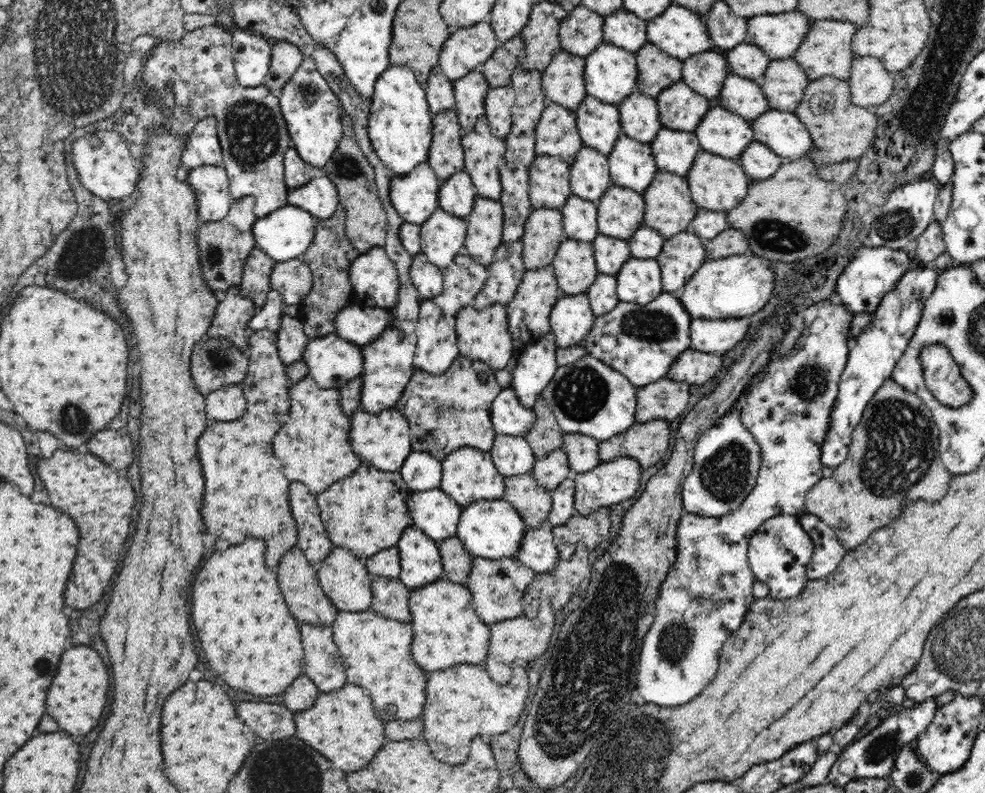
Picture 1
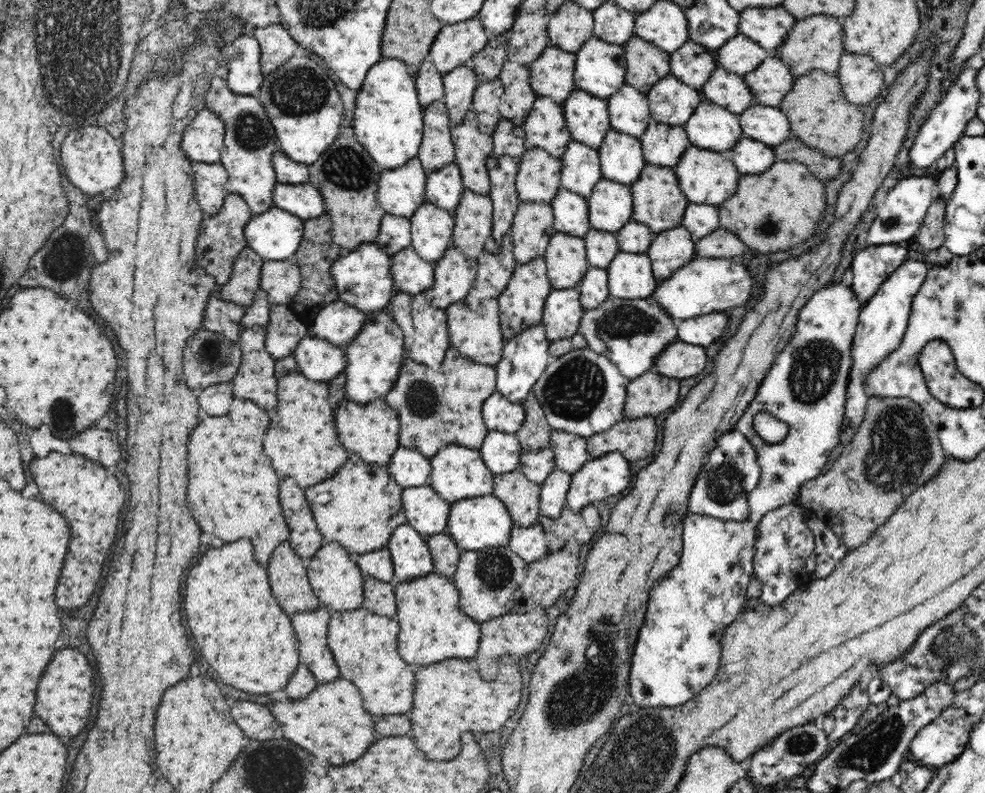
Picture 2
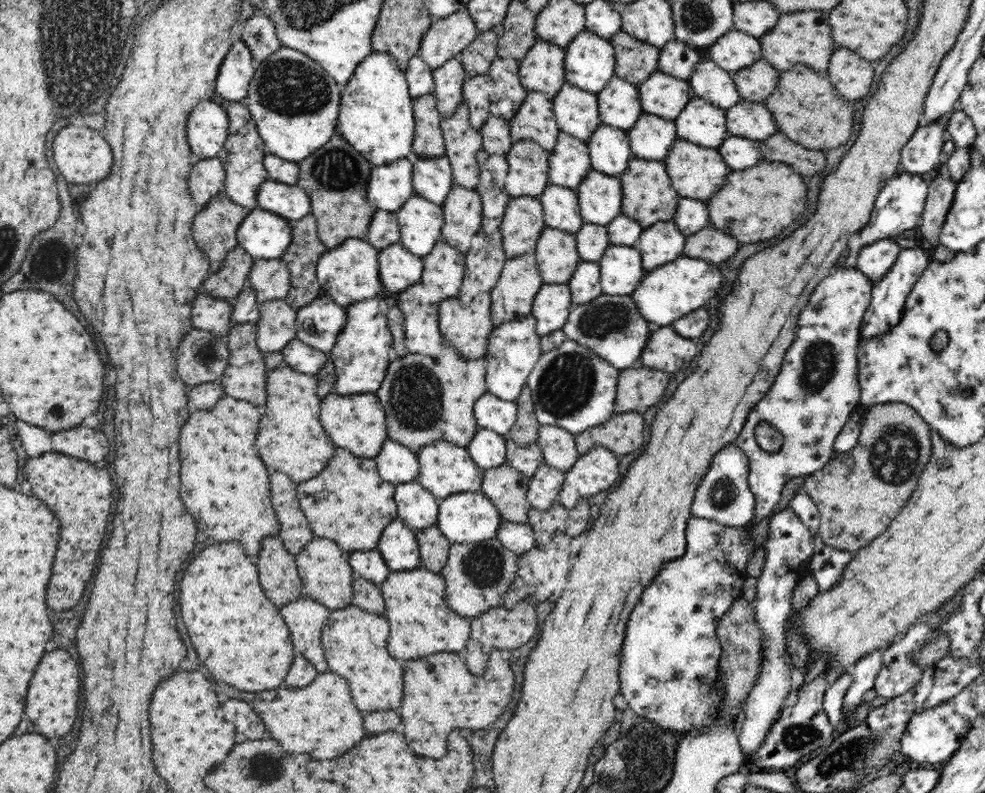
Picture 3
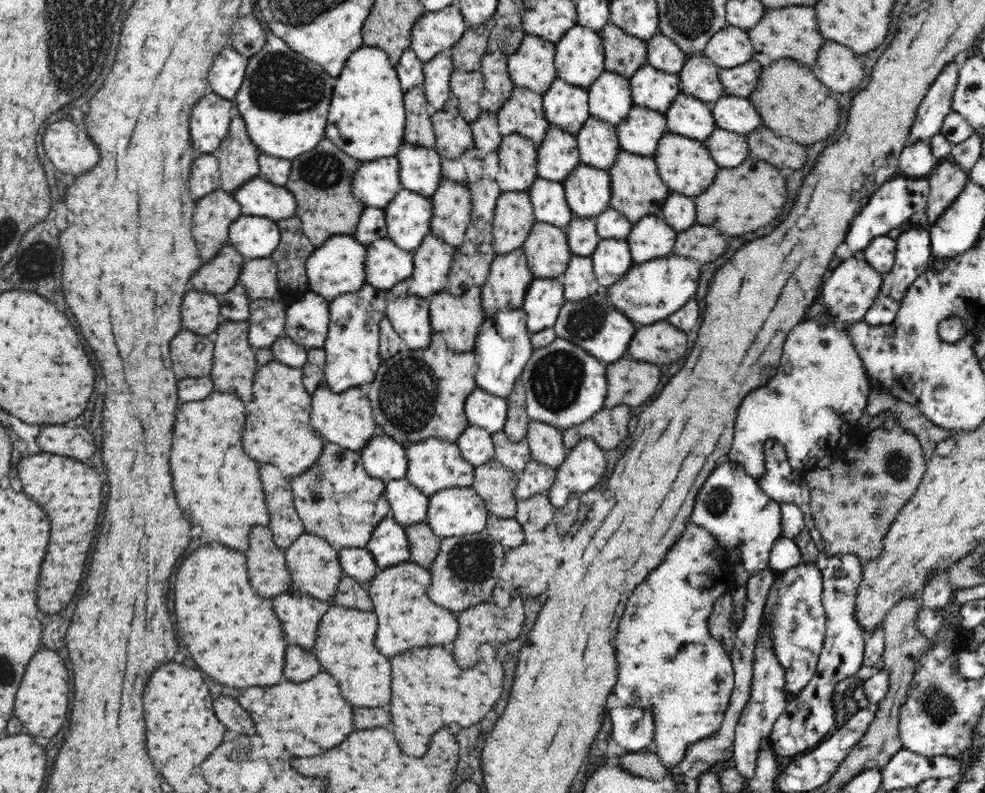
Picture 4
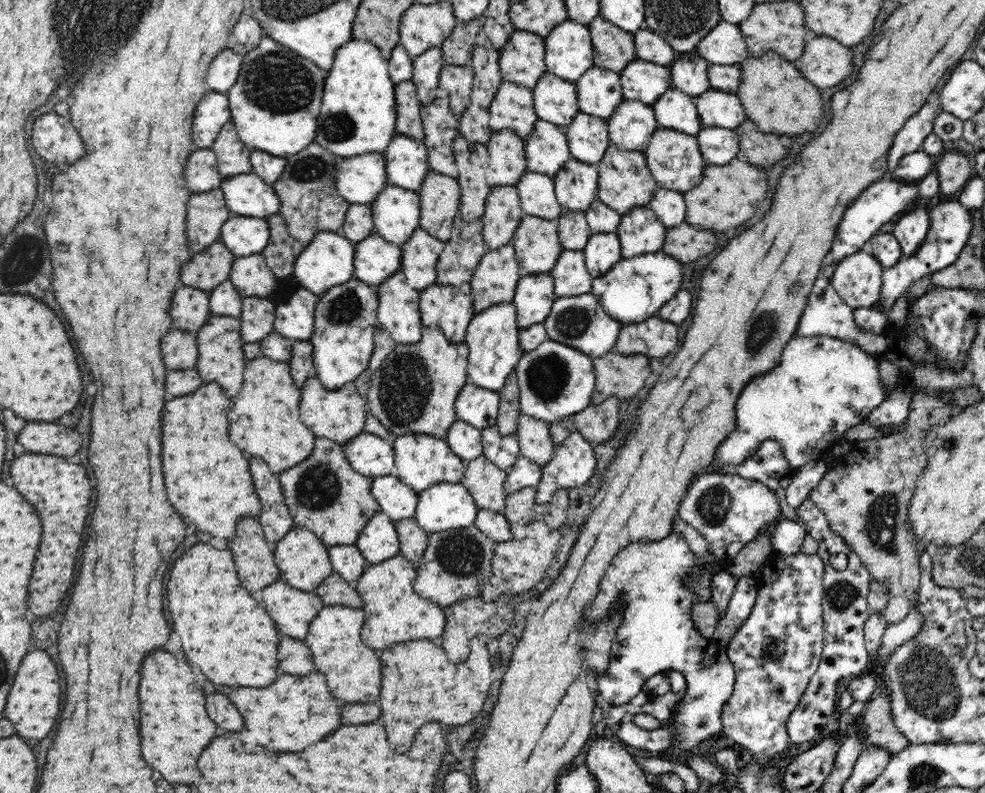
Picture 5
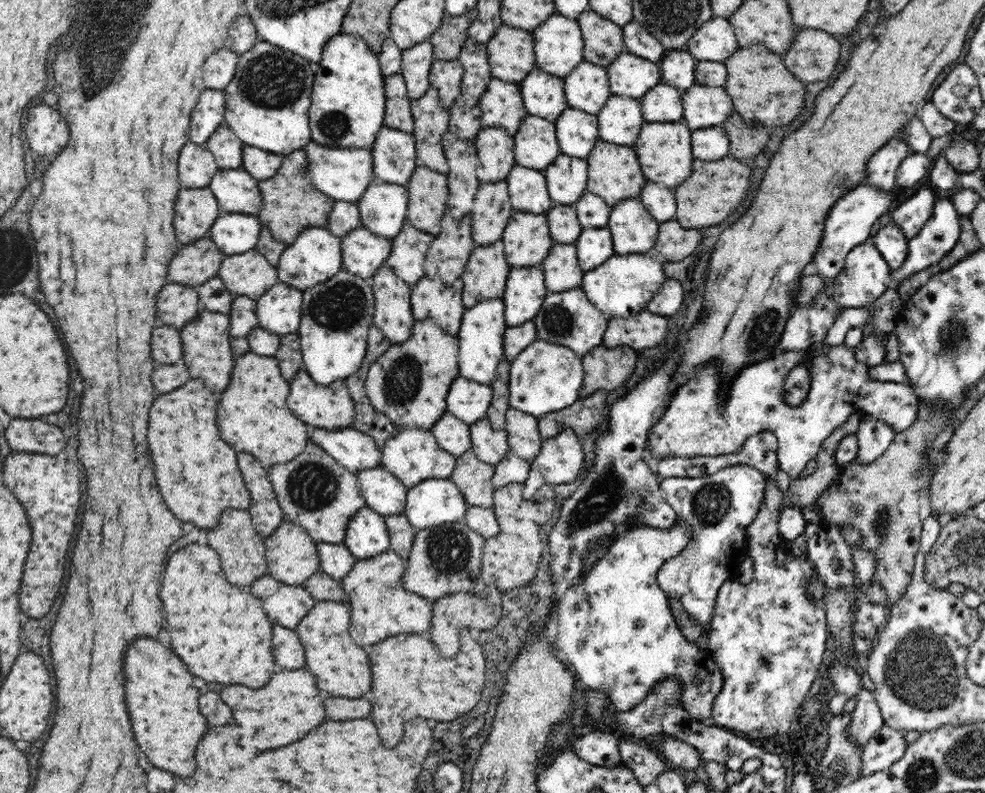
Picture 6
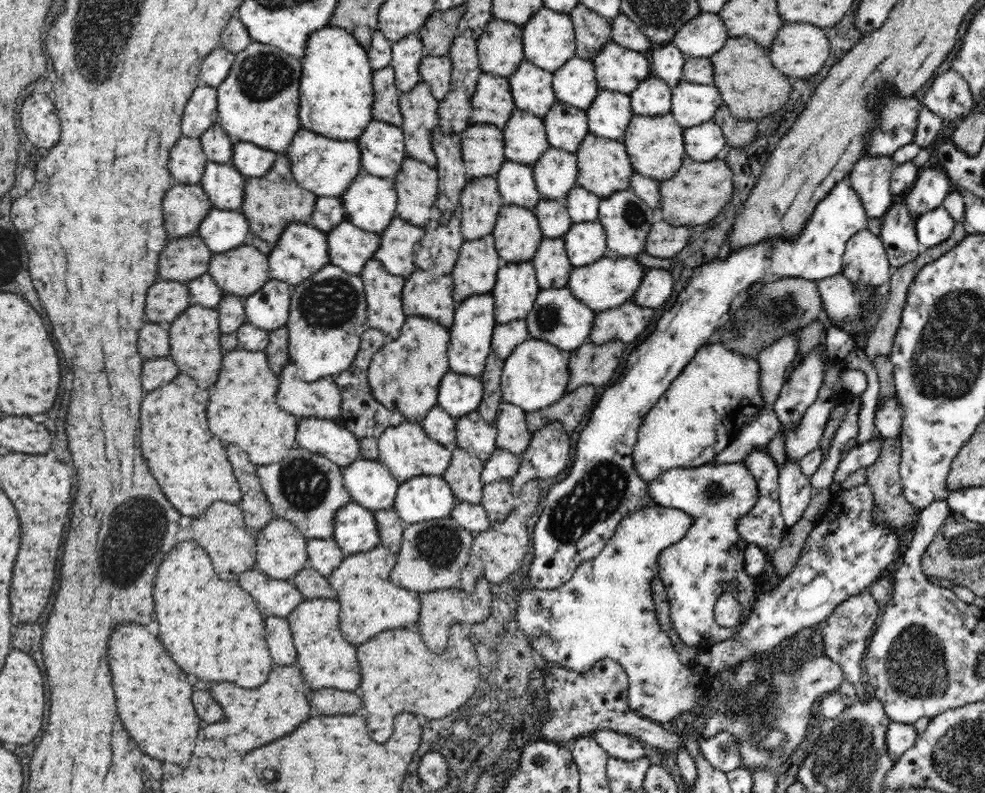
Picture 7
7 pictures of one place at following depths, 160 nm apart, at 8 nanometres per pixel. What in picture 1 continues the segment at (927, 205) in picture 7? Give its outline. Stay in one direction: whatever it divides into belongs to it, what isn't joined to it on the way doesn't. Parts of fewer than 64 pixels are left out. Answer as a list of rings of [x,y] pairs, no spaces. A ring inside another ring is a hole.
[[[930,266],[910,269],[897,282],[896,288],[882,299],[873,314],[871,325],[850,347],[845,368],[840,376],[838,394],[830,410],[829,430],[821,447],[823,467],[836,469],[846,461],[851,446],[852,431],[862,420],[868,401],[872,400],[875,392],[884,384],[884,380],[892,376],[896,363],[912,340],[923,313],[923,302],[926,302],[935,291],[940,272],[941,270]]]

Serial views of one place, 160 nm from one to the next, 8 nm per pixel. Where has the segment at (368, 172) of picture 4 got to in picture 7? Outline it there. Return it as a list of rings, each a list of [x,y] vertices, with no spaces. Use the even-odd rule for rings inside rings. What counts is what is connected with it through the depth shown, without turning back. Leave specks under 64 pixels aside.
[[[302,127],[286,150],[291,162],[292,174],[302,188],[316,194],[341,198],[354,179],[363,173],[361,152],[356,141],[328,139]]]

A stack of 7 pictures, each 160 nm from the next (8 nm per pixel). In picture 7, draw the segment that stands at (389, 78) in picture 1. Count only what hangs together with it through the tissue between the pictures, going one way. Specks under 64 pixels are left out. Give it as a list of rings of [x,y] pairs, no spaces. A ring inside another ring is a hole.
[[[329,26],[310,35],[301,63],[301,126],[328,139],[358,142],[368,123],[373,120],[374,70],[367,49],[347,30]]]

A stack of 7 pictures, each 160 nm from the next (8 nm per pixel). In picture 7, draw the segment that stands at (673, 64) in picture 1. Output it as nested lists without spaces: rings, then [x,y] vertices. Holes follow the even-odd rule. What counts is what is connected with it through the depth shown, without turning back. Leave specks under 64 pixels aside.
[[[582,3],[569,15],[574,23],[576,57],[593,60],[612,41],[612,21],[589,10]]]

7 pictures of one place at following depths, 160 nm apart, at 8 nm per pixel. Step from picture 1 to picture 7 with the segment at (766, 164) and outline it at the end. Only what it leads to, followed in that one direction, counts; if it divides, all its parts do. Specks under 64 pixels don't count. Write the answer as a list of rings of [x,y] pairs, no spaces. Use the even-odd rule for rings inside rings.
[[[714,120],[685,129],[683,137],[686,156],[698,162],[716,159],[727,144],[723,130]]]

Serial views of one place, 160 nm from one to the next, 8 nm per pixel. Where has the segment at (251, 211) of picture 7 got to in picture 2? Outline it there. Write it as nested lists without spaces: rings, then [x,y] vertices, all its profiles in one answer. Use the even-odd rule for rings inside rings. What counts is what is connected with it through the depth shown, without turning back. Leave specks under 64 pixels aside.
[[[352,126],[350,127],[340,127],[340,132],[338,133],[337,139],[320,155],[320,158],[314,162],[314,164],[309,165],[309,183],[313,184],[320,190],[322,196],[324,197],[325,212],[329,214],[332,219],[332,240],[338,245],[344,248],[346,251],[353,251],[358,248],[362,243],[374,243],[378,238],[378,233],[380,230],[382,217],[387,213],[377,197],[378,181],[382,171],[378,169],[376,161],[370,156],[370,153],[361,145],[361,142],[357,141],[356,133]]]

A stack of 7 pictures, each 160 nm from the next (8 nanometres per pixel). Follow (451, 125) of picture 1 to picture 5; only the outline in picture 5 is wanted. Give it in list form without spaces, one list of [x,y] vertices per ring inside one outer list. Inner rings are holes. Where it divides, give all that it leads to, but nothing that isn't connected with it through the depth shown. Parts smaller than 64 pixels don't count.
[[[414,82],[396,85],[395,132],[424,142],[425,132],[420,114],[421,102]]]

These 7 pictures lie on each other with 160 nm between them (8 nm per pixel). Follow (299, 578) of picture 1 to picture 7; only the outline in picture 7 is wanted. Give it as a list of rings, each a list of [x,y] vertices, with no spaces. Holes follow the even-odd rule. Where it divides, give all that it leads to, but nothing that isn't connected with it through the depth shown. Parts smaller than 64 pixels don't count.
[[[214,502],[192,522],[192,540],[208,553],[220,578],[236,583],[237,578],[248,570],[256,569],[256,532],[245,525],[242,509],[226,502]]]

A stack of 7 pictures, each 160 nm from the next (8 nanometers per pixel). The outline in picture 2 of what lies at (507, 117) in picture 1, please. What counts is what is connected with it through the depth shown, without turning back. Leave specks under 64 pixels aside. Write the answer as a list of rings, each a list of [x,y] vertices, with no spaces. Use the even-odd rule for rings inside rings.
[[[499,79],[486,84],[480,83],[473,95],[473,108],[478,117],[479,129],[492,135],[500,122],[499,104],[506,89]]]

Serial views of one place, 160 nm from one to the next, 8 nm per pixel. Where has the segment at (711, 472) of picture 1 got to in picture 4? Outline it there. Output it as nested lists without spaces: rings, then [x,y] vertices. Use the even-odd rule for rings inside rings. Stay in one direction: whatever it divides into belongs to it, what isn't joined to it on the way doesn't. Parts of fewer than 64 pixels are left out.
[[[722,458],[696,496],[690,522],[711,532],[722,549],[740,546],[743,568],[749,576],[770,569],[770,553],[780,537],[781,504],[765,494],[739,465]]]

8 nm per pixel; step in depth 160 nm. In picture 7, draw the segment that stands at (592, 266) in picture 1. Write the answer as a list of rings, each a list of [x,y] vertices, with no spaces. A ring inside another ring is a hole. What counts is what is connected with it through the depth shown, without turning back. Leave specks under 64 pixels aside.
[[[506,204],[498,213],[492,235],[505,264],[531,261],[545,238],[533,209]]]

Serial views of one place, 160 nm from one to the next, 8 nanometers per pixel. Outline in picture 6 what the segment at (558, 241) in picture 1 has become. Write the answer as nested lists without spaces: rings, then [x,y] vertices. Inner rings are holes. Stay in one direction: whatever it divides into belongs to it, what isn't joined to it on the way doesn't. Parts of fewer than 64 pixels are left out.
[[[507,182],[483,183],[475,196],[472,236],[476,245],[488,246],[501,240],[514,208]]]

